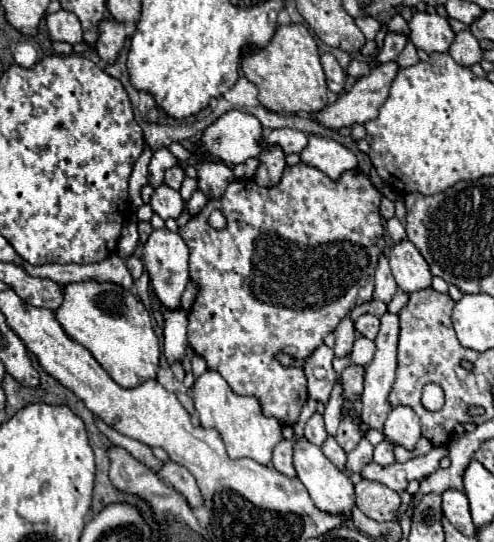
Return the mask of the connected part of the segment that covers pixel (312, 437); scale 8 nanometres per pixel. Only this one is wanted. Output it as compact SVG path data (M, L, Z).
M313 414L305 426L305 434L303 434L311 444L315 446L323 446L327 432L325 432L325 424L323 424L323 416L321 414Z

